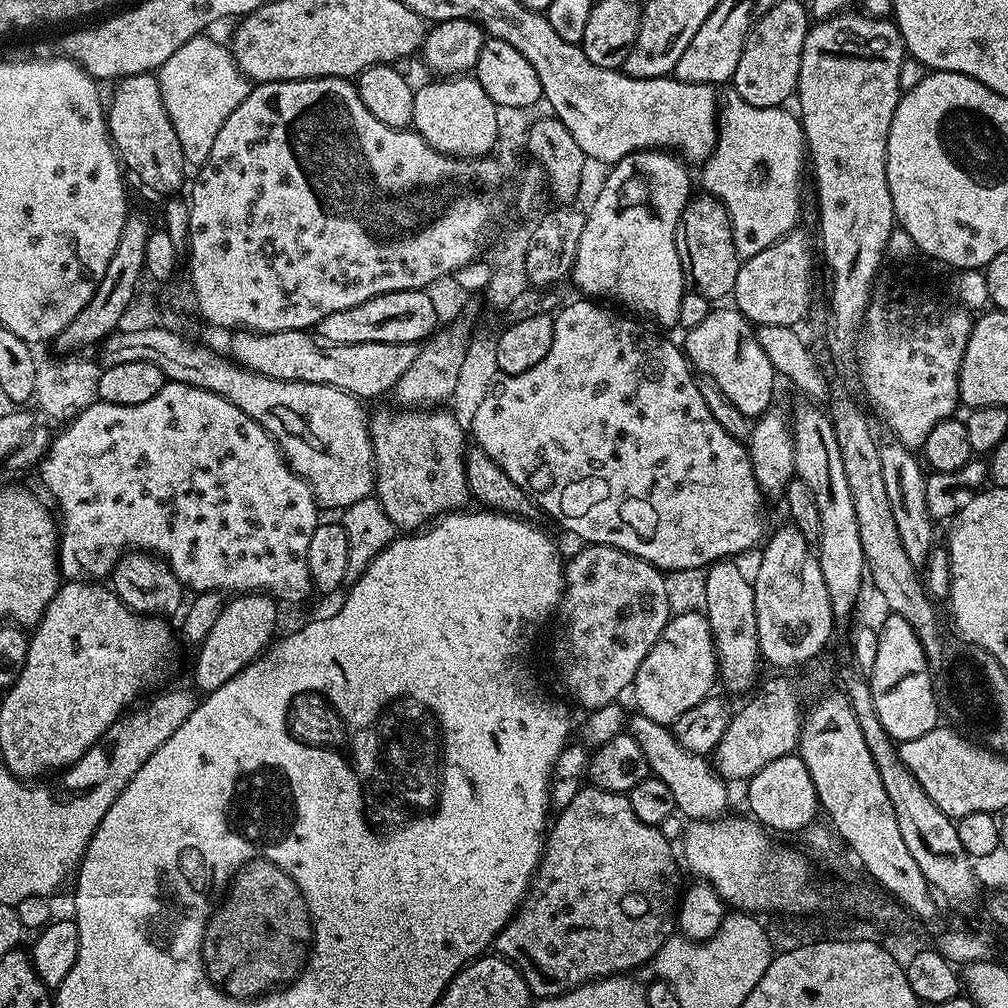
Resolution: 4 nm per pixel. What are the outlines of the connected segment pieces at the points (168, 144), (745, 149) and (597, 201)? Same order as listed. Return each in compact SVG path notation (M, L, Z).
M140 72L137 76L123 77L115 88L112 104L110 100L106 108L106 119L108 135L112 138L121 165L156 192L179 193L179 188L184 184L186 161L174 130L174 122L170 122L170 114L166 114L166 106L162 102L159 79L155 75Z
M734 90L723 93L722 100L716 145L702 165L703 191L715 196L728 211L736 253L747 258L762 254L797 227L800 171L806 168L804 128L799 115L787 112L787 107L750 106Z
M668 150L635 152L607 169L608 177L605 178L600 193L593 198L592 209L587 209L586 226L582 226L582 238L578 238L578 250L570 273L570 280L576 283L576 288L580 291L577 293L588 298L603 298L605 301L617 300L629 308L629 313L637 312L632 314L637 317L645 316L640 317L645 321L653 320L648 321L653 325L661 324L656 325L661 329L677 327L678 306L686 289L682 262L678 258L676 227L682 210L694 192L687 170L689 171Z

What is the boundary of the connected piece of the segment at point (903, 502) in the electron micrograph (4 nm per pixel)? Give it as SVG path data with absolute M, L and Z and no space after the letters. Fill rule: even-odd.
M888 438L888 441L880 444L878 458L882 458L882 482L886 482L886 498L890 498L890 510L894 526L898 526L902 550L906 550L906 558L910 558L912 564L923 566L928 560L928 555L929 560L933 555L932 527L934 527L933 518L926 506L925 469L917 453L895 438Z

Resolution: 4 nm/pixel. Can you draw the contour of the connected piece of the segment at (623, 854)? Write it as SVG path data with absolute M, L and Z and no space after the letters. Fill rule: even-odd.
M584 786L558 816L560 817L557 820L555 817L547 829L544 854L540 858L540 865L536 868L536 875L532 878L528 895L525 896L520 909L514 913L494 941L495 951L519 970L522 978L528 984L529 990L532 991L533 997L536 998L561 996L562 993L569 992L572 988L579 988L581 984L586 984L590 980L617 974L628 974L633 971L631 968L636 968L639 964L647 965L652 957L658 954L660 947L668 941L669 936L677 931L678 901L682 896L680 872L676 869L678 856L676 852L675 854L672 853L673 841L665 838L657 825L642 823L638 814L634 814L625 793L607 792L595 786Z

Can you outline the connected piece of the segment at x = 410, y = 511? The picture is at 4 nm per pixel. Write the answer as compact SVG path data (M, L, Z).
M395 410L380 412L370 420L372 449L376 459L376 487L374 495L390 522L400 530L420 530L449 512L458 512L469 503L470 493L464 453L466 430L448 410Z

